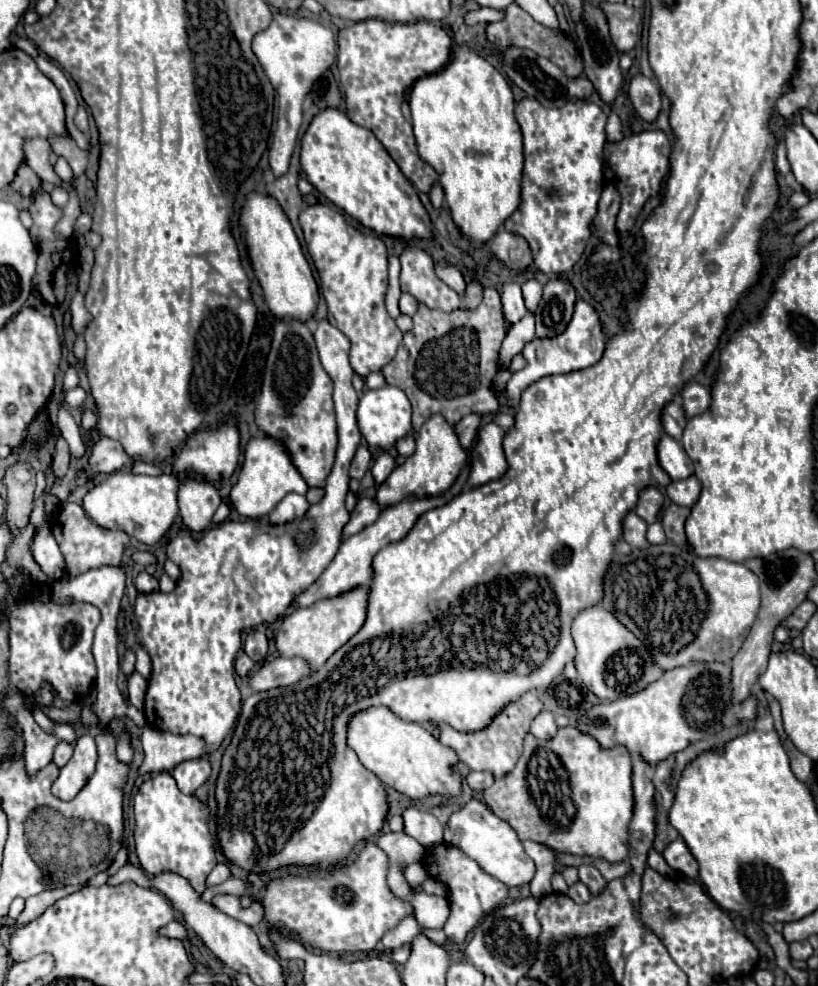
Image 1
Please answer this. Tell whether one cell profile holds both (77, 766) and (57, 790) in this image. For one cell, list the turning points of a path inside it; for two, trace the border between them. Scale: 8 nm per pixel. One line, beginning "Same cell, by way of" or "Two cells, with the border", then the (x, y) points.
Same cell, by way of (55, 787)

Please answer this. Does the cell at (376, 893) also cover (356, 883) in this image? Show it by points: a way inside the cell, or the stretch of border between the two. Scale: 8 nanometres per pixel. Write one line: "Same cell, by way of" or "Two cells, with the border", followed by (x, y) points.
Same cell, by way of (368, 883)

